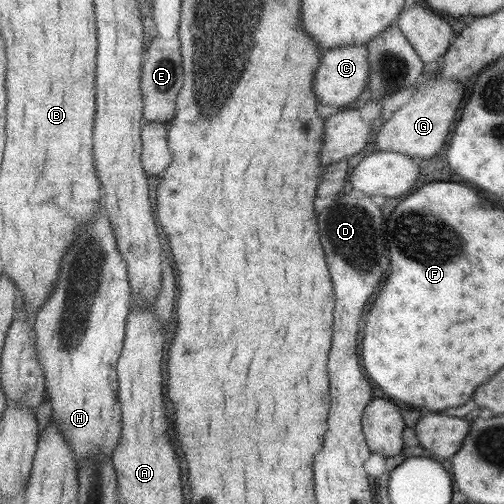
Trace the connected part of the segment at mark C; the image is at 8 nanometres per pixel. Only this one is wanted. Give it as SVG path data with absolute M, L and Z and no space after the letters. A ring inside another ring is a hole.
M345 45L323 50L319 57L319 66L313 72L311 91L315 93L317 102L320 104L335 104L339 108L344 108L365 90L367 70L370 70L370 68L369 63L367 63L367 47L365 45Z

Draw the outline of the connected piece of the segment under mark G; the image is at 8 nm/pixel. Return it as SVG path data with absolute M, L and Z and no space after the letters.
M433 74L425 84L417 84L408 101L382 124L375 138L379 151L431 158L437 150L441 150L445 138L450 134L451 123L455 120L454 114L463 100L463 92L463 82L443 79L439 74Z

